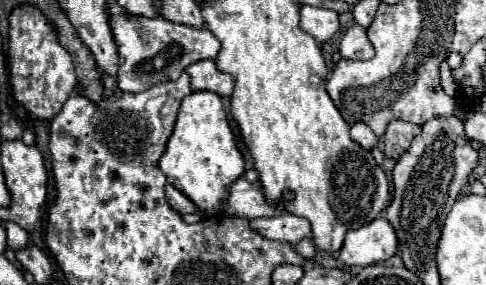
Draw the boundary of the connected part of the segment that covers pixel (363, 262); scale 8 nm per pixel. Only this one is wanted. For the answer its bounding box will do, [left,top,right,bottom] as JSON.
[337,216,397,268]

